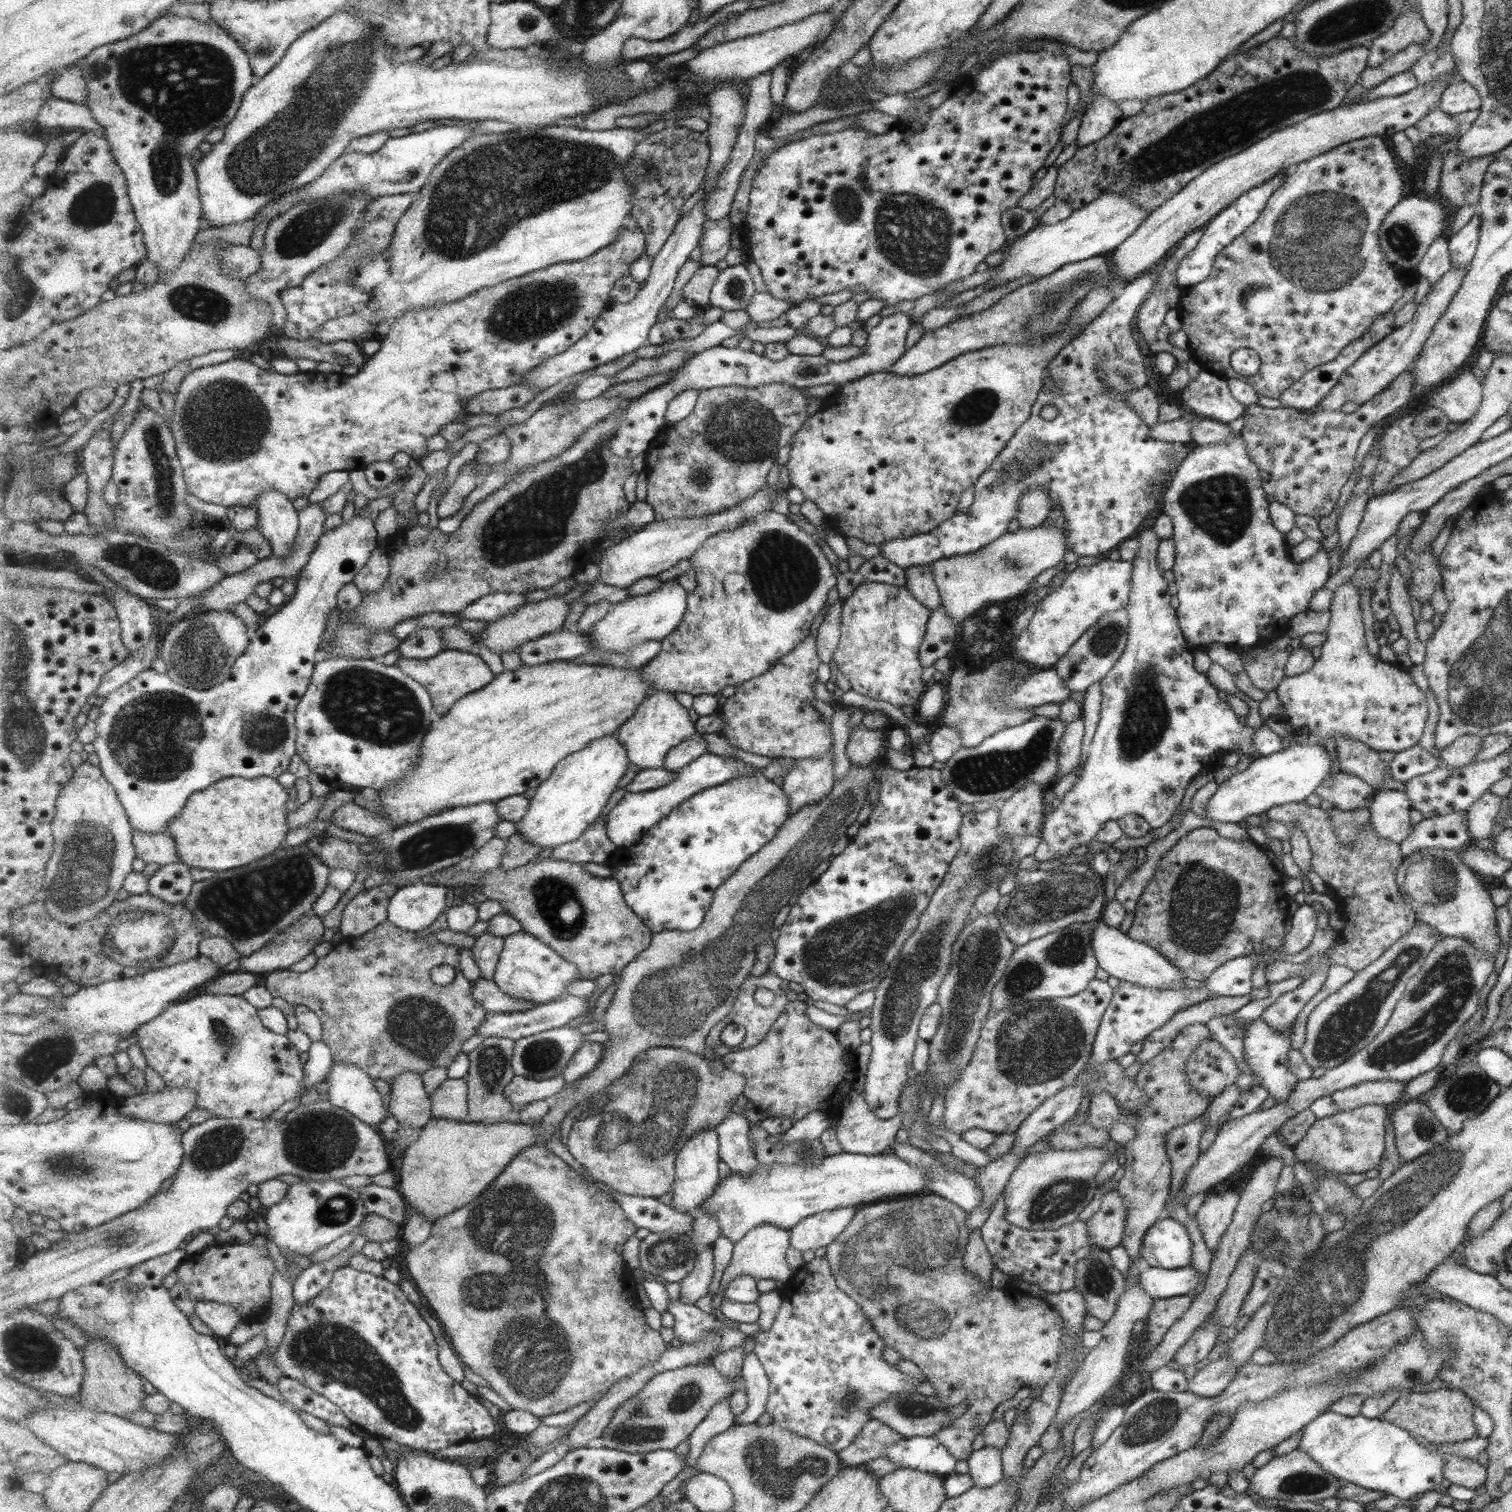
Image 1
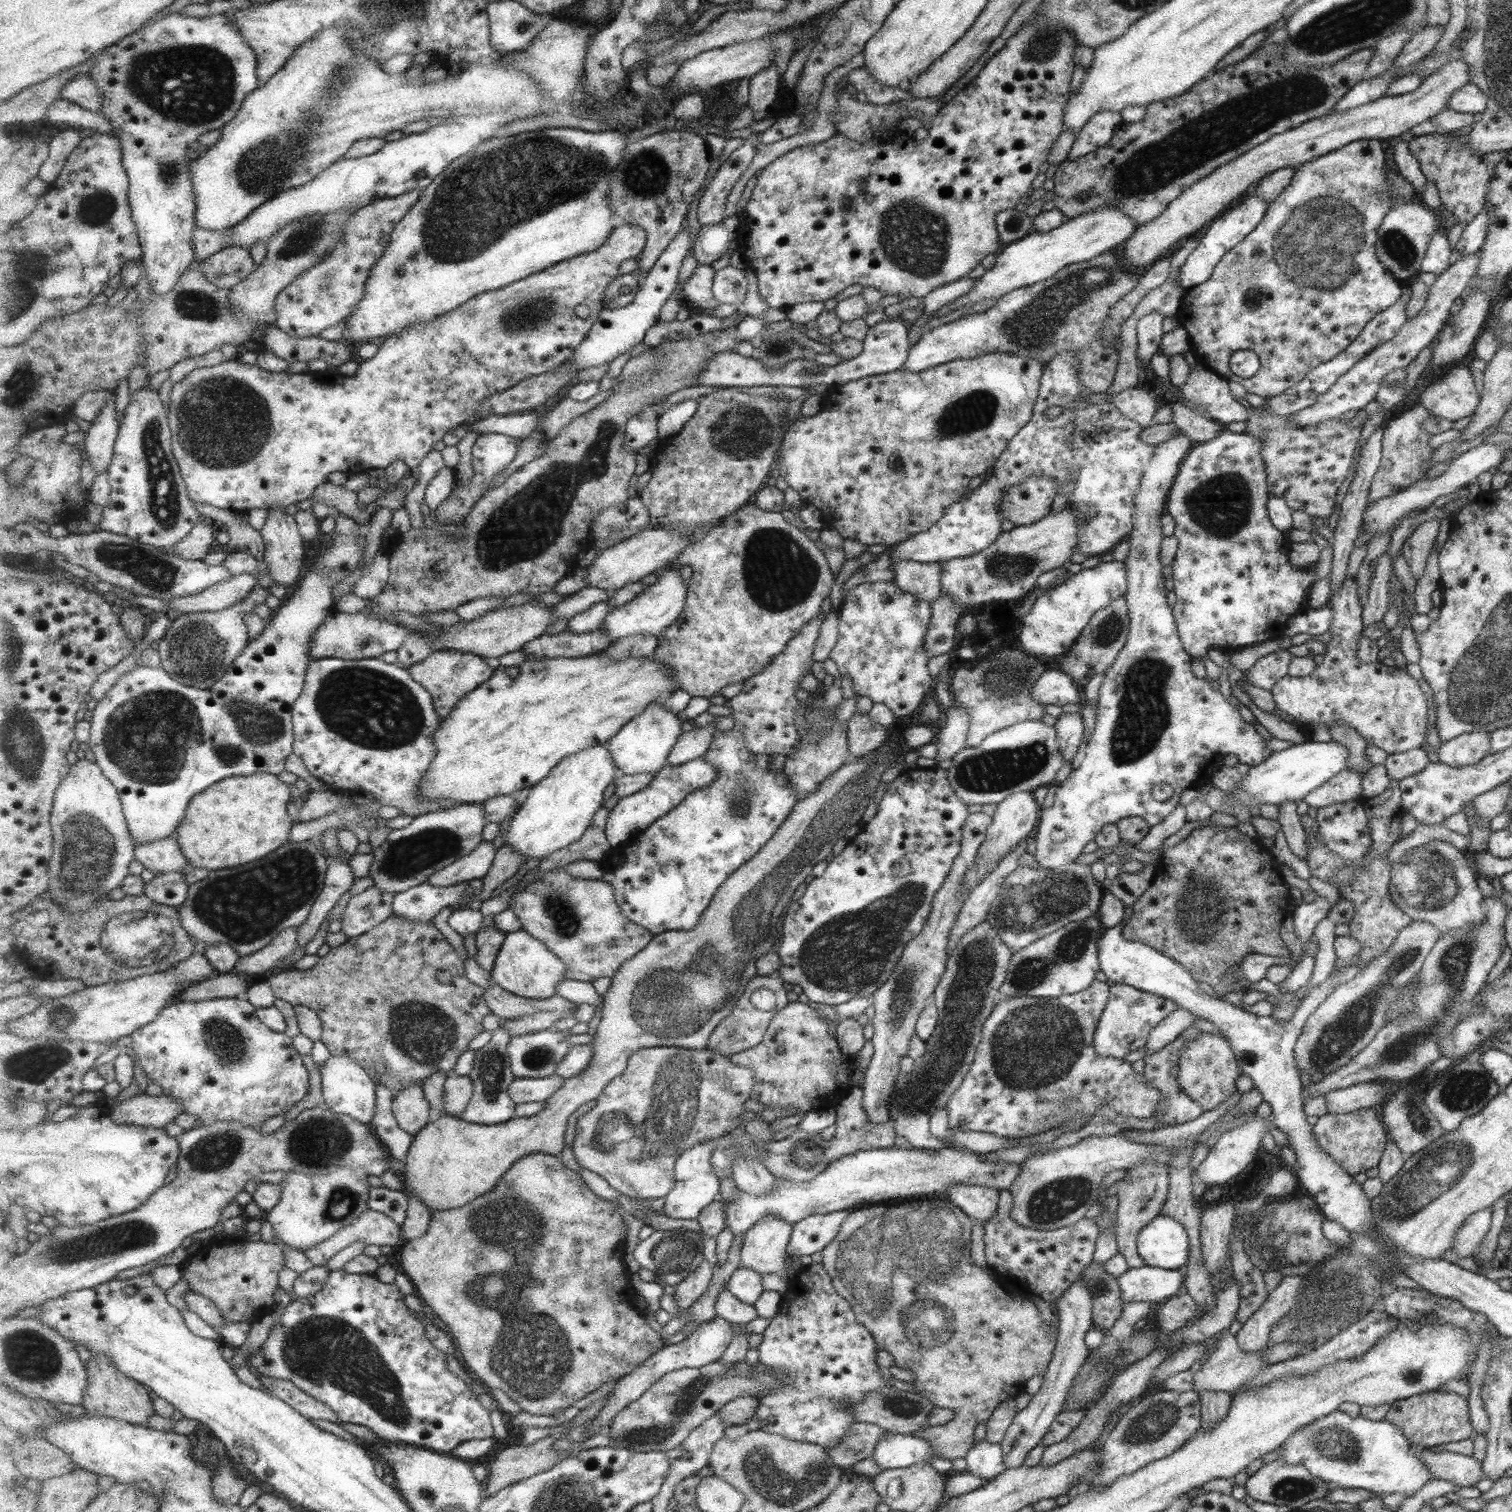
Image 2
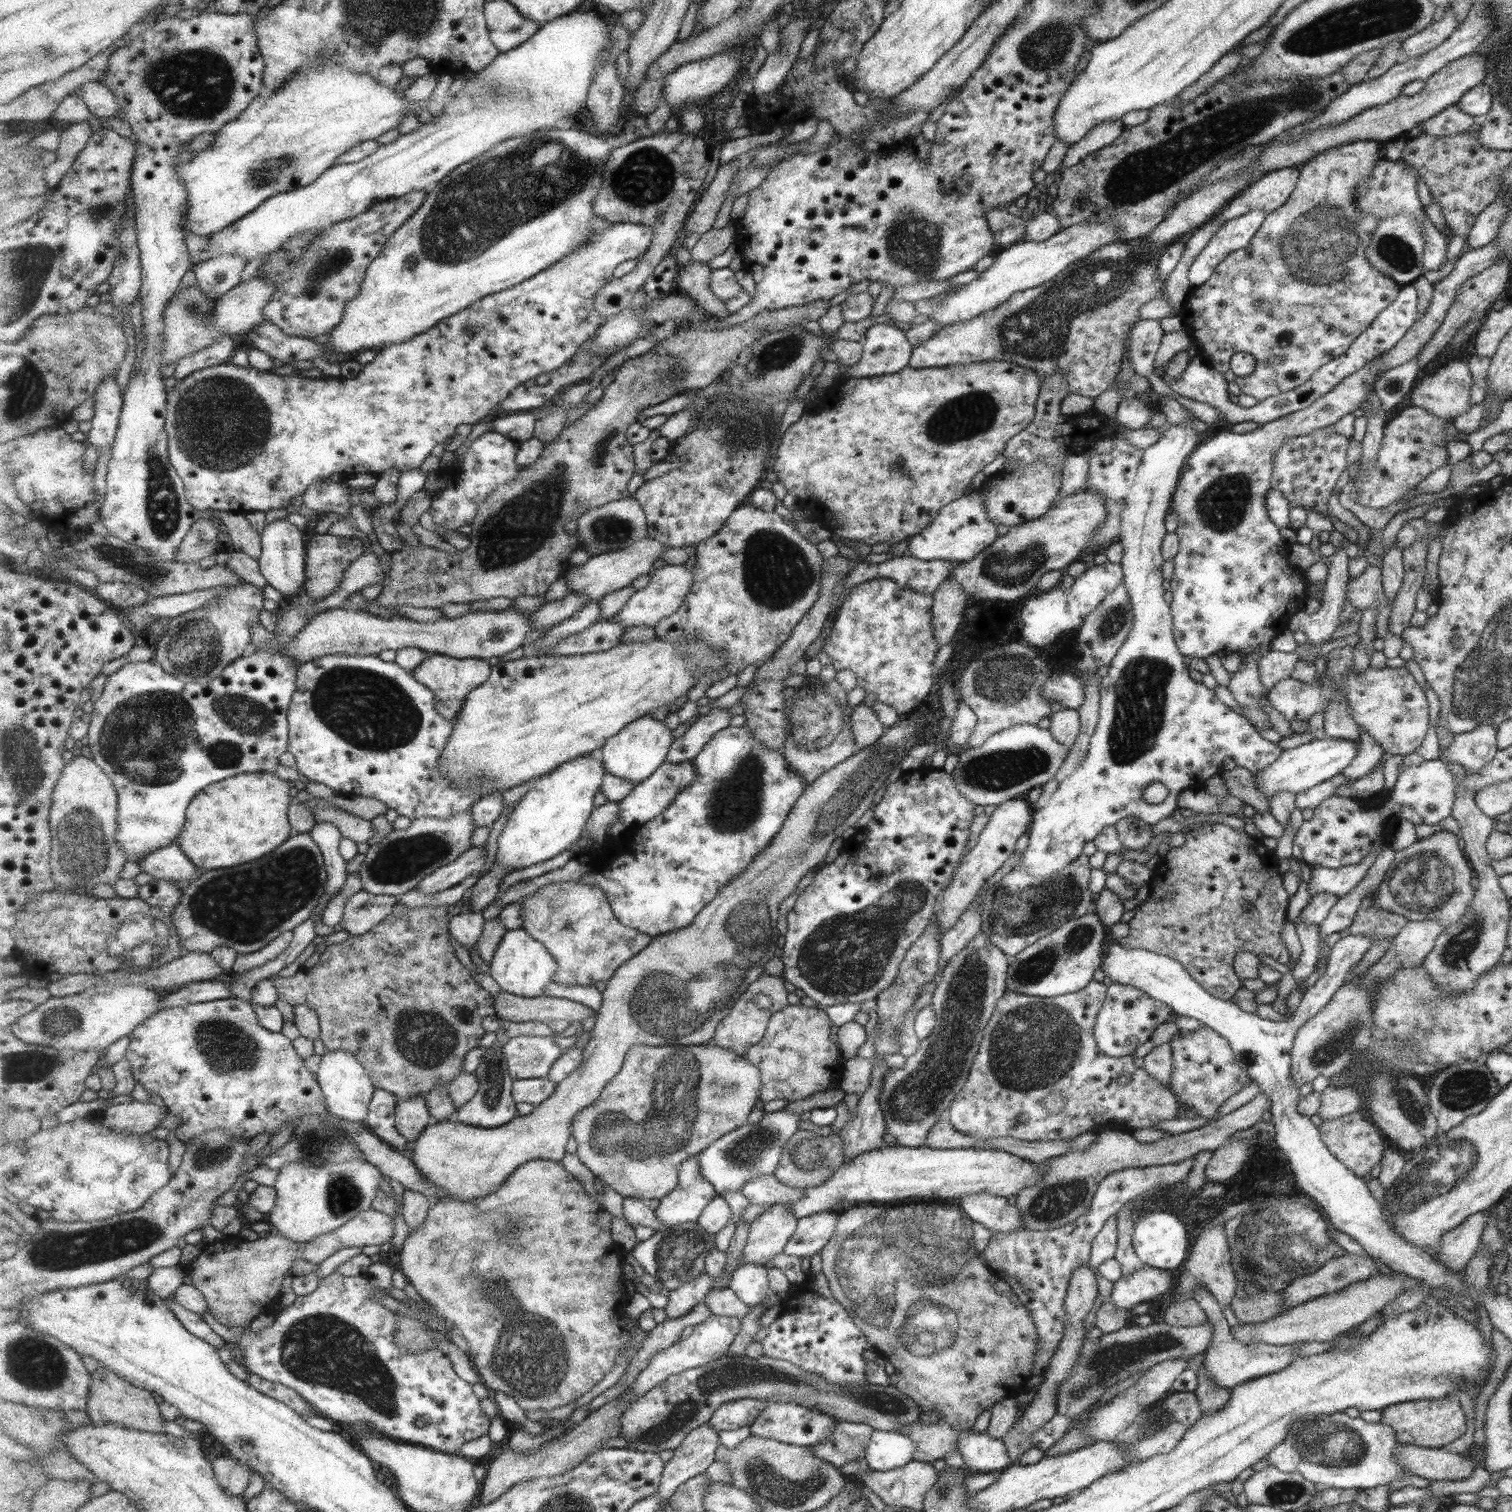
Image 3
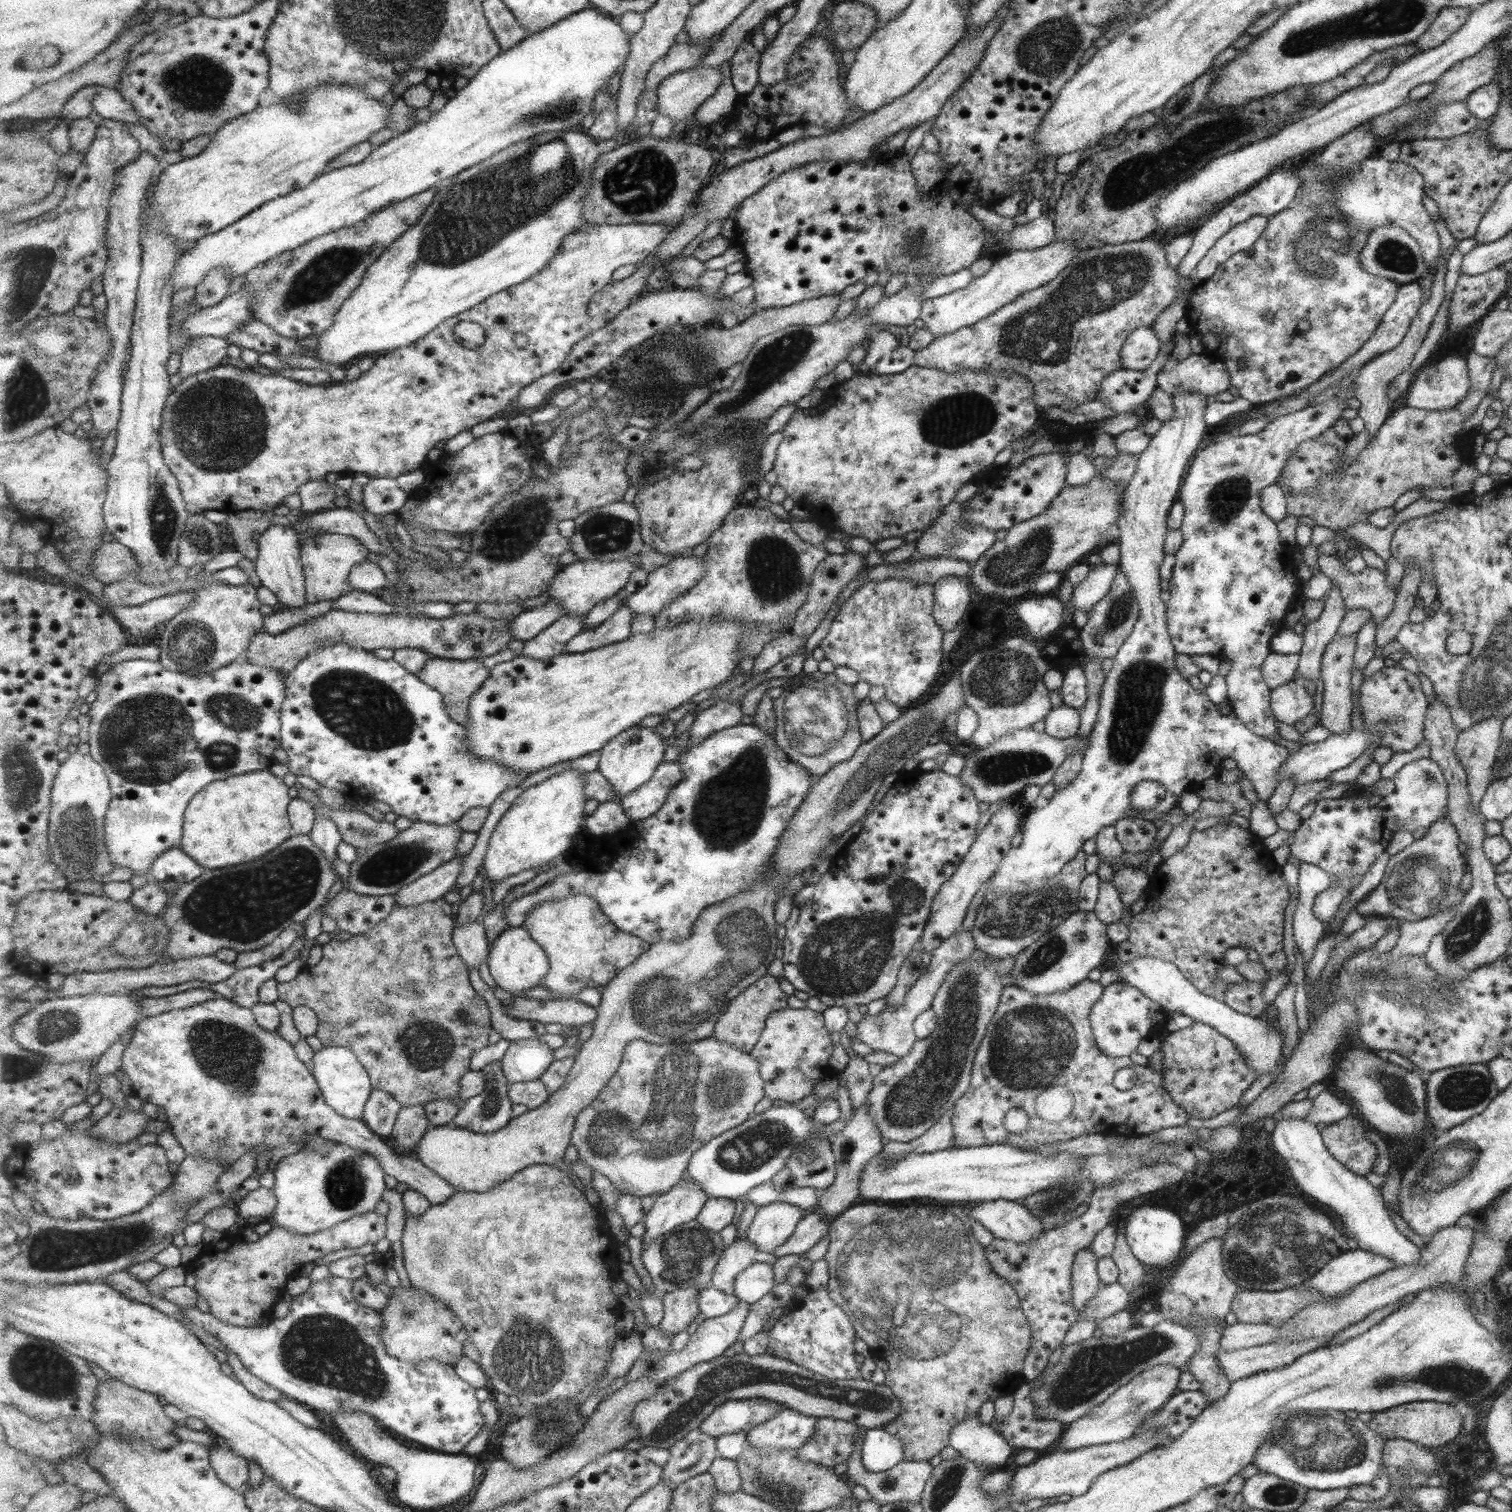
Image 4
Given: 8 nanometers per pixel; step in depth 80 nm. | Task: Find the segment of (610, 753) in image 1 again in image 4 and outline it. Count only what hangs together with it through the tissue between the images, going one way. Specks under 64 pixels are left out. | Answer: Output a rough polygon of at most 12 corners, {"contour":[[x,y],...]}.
{"contour":[[585,773],[530,786],[485,853],[491,888],[571,856]]}

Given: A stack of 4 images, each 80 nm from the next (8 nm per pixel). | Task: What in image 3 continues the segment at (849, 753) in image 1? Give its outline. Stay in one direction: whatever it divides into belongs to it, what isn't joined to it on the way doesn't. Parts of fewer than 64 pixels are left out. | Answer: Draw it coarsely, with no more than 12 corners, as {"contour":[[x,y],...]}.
{"contour":[[862,702],[849,722],[858,749],[872,745],[887,729]]}

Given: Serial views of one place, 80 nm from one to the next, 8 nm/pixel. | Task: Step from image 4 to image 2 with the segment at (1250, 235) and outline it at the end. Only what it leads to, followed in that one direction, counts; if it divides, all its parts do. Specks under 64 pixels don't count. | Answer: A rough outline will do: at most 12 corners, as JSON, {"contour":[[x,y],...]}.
{"contour":[[1249,194],[1213,219],[1179,268],[1203,284],[1219,259],[1260,223],[1267,202]]}

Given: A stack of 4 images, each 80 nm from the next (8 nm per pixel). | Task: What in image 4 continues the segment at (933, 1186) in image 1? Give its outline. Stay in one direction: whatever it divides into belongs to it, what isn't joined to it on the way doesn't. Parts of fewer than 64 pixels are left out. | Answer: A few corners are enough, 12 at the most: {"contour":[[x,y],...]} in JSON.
{"contour":[[1019,1201],[969,1210],[994,1238],[1028,1242],[1044,1232]]}

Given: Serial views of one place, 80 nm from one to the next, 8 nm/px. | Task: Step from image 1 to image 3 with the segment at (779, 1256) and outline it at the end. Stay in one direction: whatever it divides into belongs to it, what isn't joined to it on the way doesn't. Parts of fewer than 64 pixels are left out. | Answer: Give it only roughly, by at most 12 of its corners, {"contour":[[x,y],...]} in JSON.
{"contour":[[789,1206],[751,1223],[745,1262],[765,1265],[797,1230]]}

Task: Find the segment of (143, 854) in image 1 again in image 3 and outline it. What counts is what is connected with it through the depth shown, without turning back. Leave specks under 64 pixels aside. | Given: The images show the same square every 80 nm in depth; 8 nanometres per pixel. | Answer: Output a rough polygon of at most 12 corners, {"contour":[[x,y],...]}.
{"contour":[[178,841],[150,852],[139,866],[159,880],[199,872]]}

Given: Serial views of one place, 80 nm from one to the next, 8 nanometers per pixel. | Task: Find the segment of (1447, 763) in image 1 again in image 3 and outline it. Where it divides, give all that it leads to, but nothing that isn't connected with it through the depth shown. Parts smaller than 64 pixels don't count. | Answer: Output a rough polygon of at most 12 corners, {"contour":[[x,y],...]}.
{"contour":[[1497,727],[1455,736],[1439,755],[1468,772],[1487,766],[1499,749]]}

